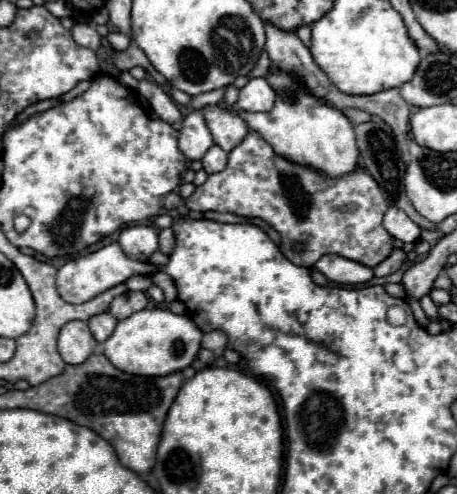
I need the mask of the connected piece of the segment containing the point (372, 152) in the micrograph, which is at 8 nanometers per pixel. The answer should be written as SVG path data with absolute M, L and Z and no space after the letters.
M370 120L370 122L362 122L358 126L354 126L354 132L356 132L356 142L358 142L358 150L360 150L360 162L364 164L364 168L372 174L372 178L378 182L378 186L384 190L386 194L386 202L390 206L396 206L400 210L404 210L418 226L422 228L436 228L432 222L428 222L424 216L420 216L414 206L410 204L410 200L406 198L406 192L404 192L404 162L400 158L400 148L396 144L396 138L394 138L394 132L388 124L384 124L382 120Z

